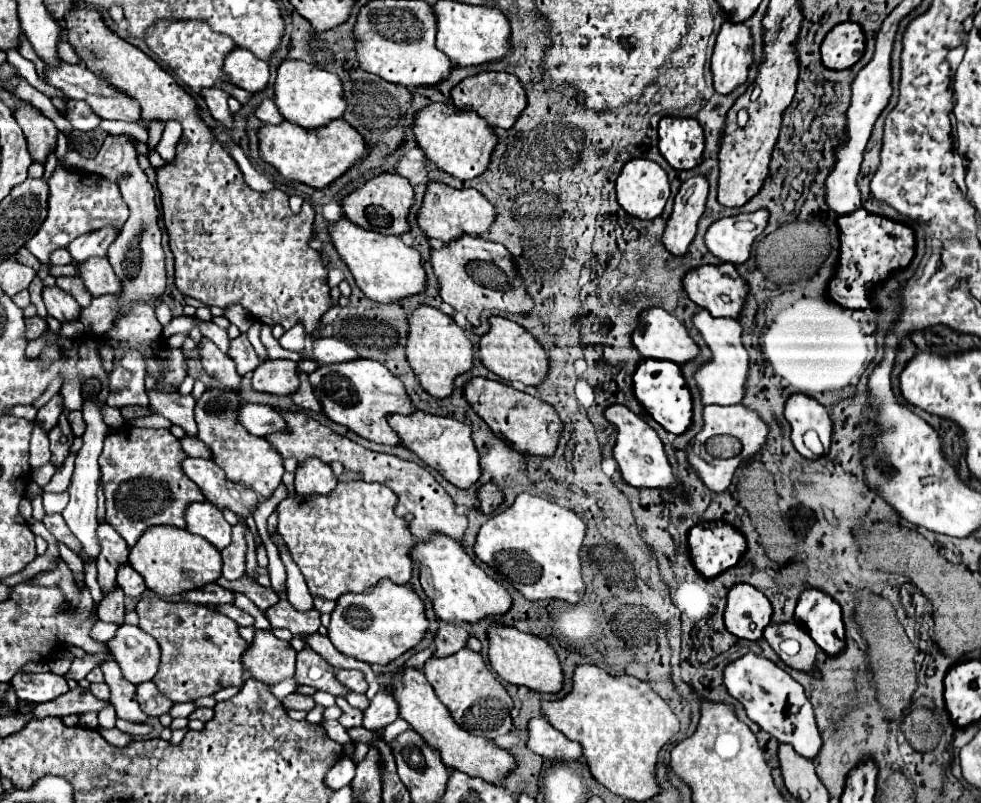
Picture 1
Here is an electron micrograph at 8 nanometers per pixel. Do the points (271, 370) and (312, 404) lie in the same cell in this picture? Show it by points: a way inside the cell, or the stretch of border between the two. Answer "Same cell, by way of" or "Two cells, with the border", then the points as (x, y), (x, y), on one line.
Two cells, with the border (291, 396), (294, 393), (296, 393), (296, 391), (298, 391), (298, 389), (300, 388), (299, 373)

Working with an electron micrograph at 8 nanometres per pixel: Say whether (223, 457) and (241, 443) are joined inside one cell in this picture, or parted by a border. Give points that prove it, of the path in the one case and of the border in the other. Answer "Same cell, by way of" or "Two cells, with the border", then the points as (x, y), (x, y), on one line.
Same cell, by way of (240, 454)

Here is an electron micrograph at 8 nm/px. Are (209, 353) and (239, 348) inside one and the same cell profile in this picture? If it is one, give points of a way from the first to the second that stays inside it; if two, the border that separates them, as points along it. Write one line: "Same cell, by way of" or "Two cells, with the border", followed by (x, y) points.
Two cells, with the border (227, 353), (236, 362), (238, 373), (243, 377)

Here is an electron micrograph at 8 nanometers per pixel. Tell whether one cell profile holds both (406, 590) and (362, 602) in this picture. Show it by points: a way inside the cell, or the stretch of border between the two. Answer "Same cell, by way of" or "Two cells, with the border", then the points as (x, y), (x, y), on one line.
Same cell, by way of (384, 599)

